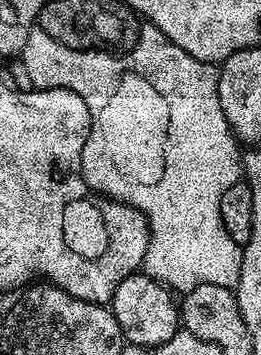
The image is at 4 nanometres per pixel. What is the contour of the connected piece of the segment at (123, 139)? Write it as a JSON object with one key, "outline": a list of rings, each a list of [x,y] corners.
{"outline":[[[151,22],[145,23],[139,29],[134,43],[127,50],[121,51],[124,52],[121,56],[107,56],[107,51],[104,50],[77,50],[71,48],[69,44],[61,44],[59,40],[52,44],[54,39],[56,37],[50,35],[43,27],[33,27],[24,37],[24,49],[19,52],[18,60],[24,63],[24,72],[28,75],[28,80],[32,83],[29,85],[33,89],[65,88],[78,94],[86,102],[86,106],[90,110],[92,129],[82,146],[80,175],[84,177],[87,187],[93,193],[107,196],[109,200],[135,210],[146,221],[148,249],[144,255],[143,271],[176,294],[189,292],[198,286],[226,286],[233,290],[236,289],[242,274],[242,248],[230,238],[230,234],[226,234],[226,230],[222,226],[220,207],[222,206],[222,194],[226,194],[226,190],[230,190],[230,186],[234,186],[234,182],[238,182],[242,178],[240,170],[242,148],[236,137],[232,135],[230,126],[226,122],[226,114],[222,114],[222,102],[218,102],[217,65],[207,64],[186,54],[186,50],[182,50],[174,42],[170,42],[170,38],[166,38],[166,34],[162,34],[162,30],[158,30]]]}

